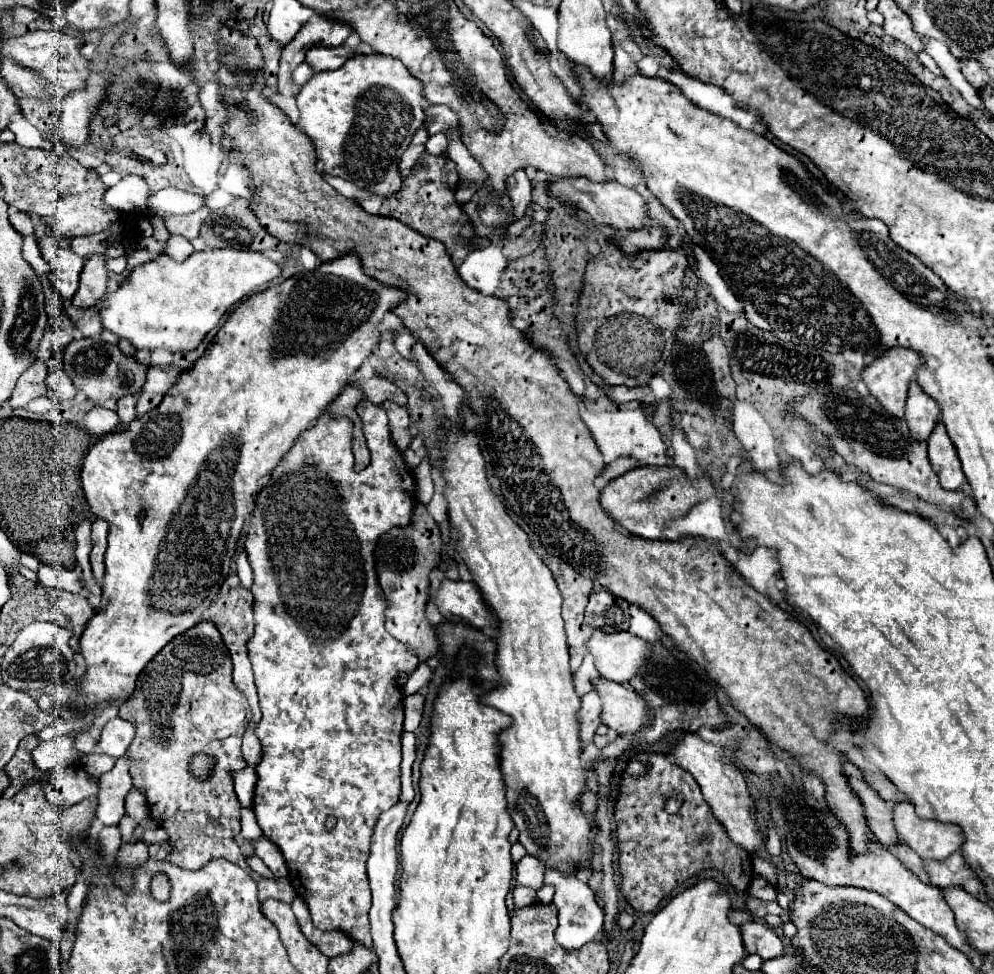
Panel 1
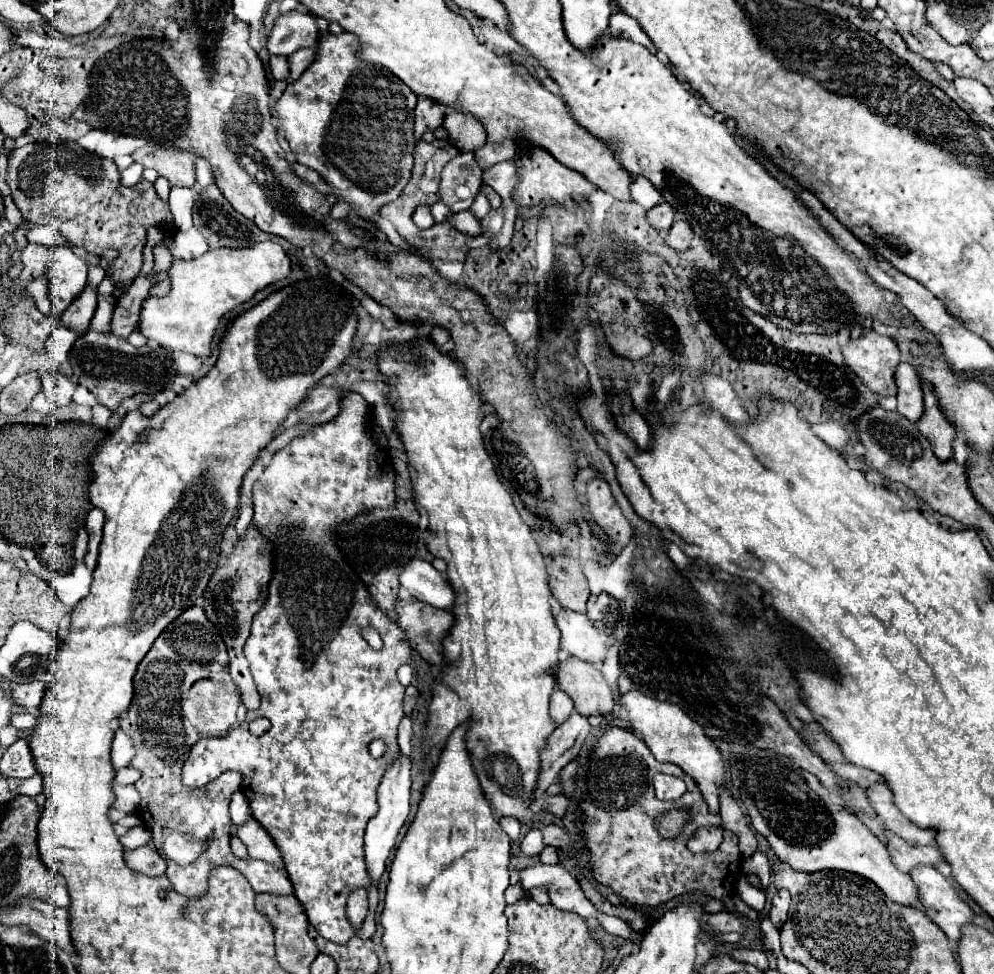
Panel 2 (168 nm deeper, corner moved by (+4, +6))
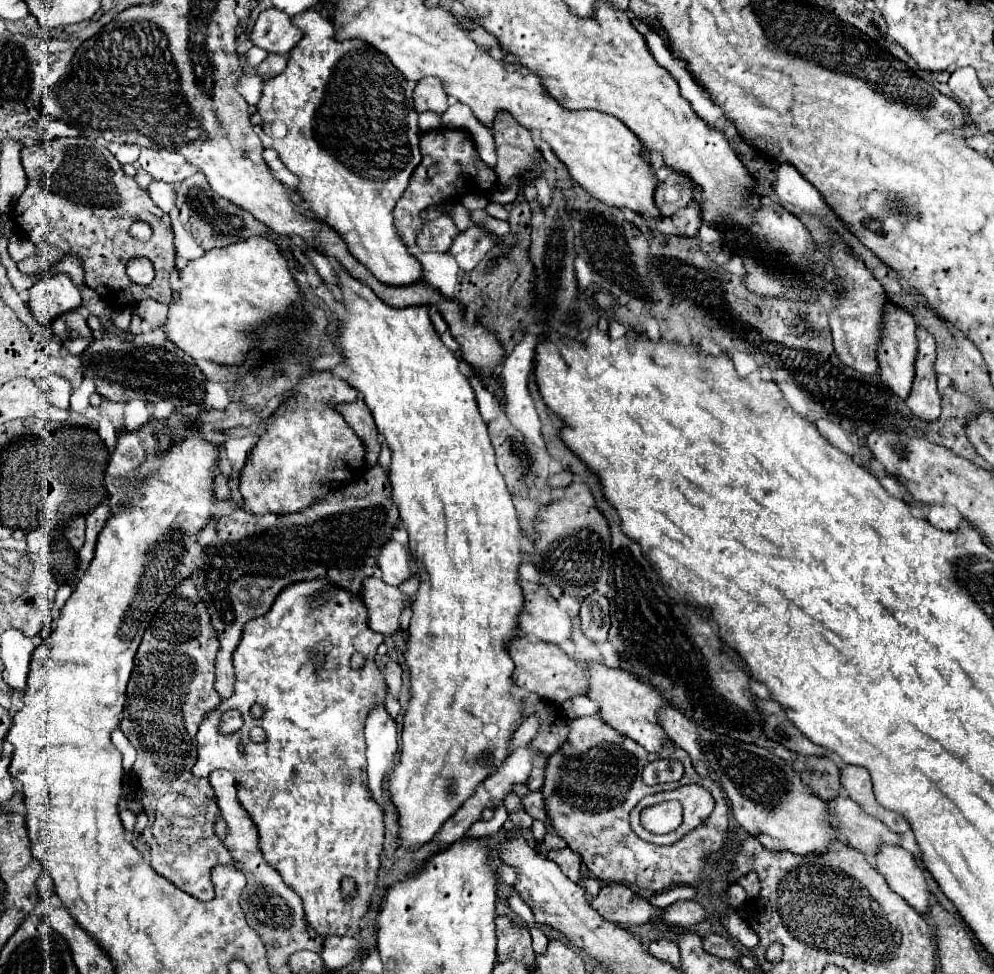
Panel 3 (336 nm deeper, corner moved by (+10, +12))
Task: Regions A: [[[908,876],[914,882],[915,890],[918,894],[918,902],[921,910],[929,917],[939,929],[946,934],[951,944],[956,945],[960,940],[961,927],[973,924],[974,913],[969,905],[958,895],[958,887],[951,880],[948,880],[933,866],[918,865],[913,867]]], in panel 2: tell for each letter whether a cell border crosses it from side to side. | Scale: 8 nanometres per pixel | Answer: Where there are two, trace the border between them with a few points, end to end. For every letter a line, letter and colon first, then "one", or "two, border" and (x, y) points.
A: one

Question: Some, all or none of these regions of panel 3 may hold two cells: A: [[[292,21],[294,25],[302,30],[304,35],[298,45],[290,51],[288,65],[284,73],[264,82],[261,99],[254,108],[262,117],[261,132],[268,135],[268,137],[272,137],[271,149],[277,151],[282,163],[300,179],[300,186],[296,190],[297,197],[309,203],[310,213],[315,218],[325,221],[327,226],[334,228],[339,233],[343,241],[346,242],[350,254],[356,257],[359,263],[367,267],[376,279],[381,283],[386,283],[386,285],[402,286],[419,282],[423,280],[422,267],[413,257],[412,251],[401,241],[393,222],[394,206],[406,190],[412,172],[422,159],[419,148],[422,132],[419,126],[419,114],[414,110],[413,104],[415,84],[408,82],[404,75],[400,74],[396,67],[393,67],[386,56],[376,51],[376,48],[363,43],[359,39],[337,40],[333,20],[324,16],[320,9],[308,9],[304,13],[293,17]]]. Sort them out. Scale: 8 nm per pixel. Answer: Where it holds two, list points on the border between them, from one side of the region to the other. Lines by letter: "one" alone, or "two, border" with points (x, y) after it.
A: one

